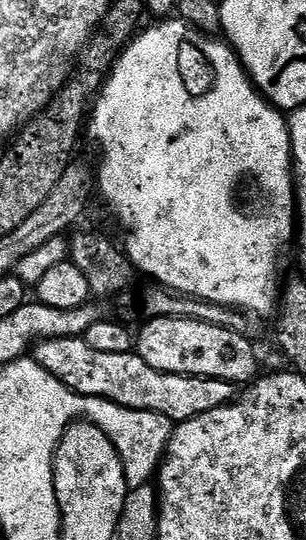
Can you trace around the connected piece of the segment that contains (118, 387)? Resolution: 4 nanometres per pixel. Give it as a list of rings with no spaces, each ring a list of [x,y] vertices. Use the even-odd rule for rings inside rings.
[[[72,336],[41,341],[33,349],[32,358],[73,392],[109,400],[111,405],[131,408],[133,412],[155,412],[170,422],[191,420],[200,414],[208,414],[208,410],[229,404],[236,396],[235,385],[229,380],[157,372],[134,352],[104,354],[104,350],[92,350],[85,339]]]

